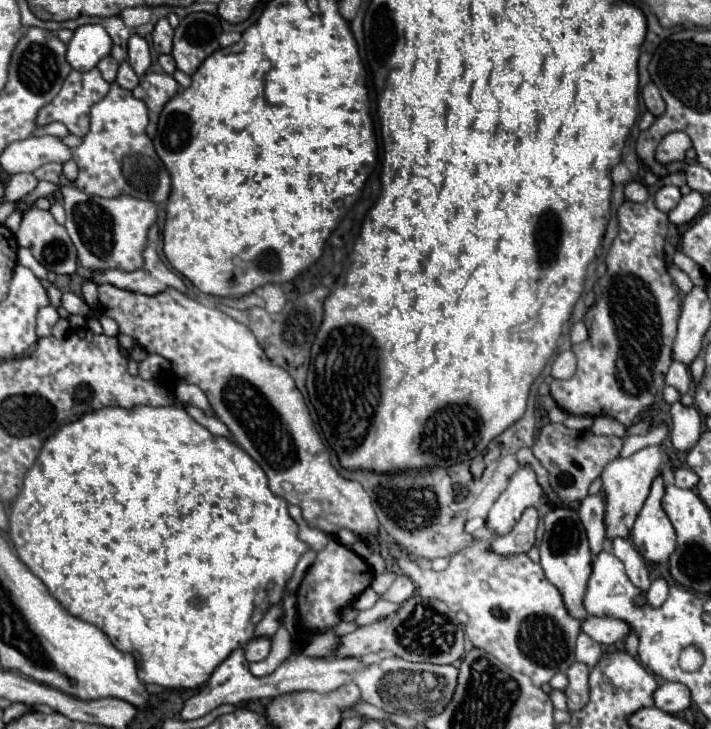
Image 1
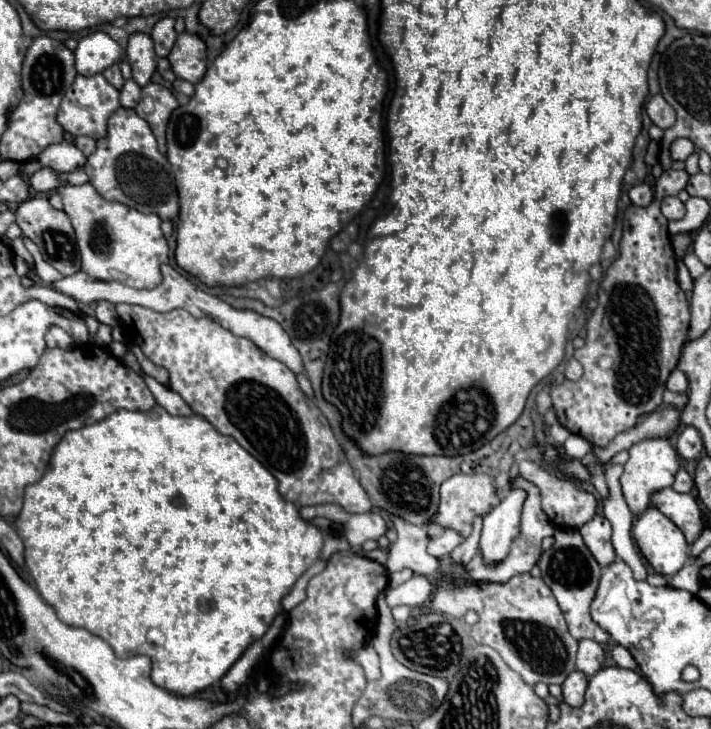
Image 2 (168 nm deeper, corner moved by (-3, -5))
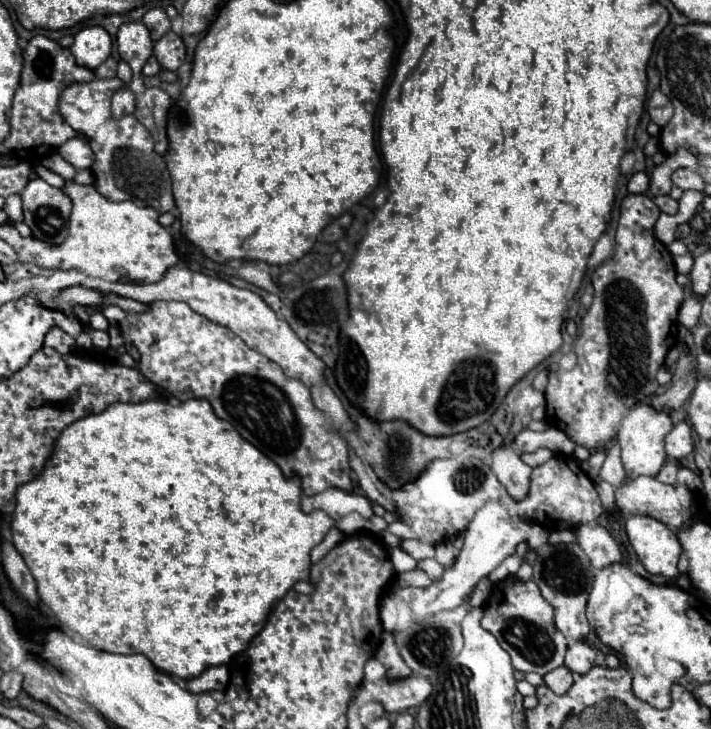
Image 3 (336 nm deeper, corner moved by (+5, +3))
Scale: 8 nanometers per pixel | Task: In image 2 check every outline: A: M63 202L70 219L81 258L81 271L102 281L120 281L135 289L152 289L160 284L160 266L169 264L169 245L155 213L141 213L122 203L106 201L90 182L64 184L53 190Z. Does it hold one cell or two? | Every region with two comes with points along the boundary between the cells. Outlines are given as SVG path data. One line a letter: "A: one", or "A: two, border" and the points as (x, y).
A: one

